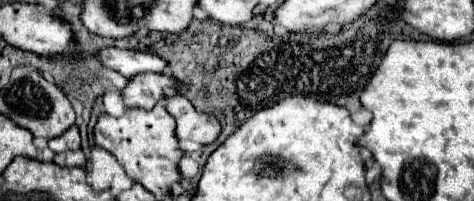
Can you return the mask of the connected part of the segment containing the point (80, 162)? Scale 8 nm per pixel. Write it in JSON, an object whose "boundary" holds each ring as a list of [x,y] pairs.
{"boundary":[[[71,152],[71,154],[57,154],[53,162],[59,166],[85,166],[87,158],[83,152]]]}

